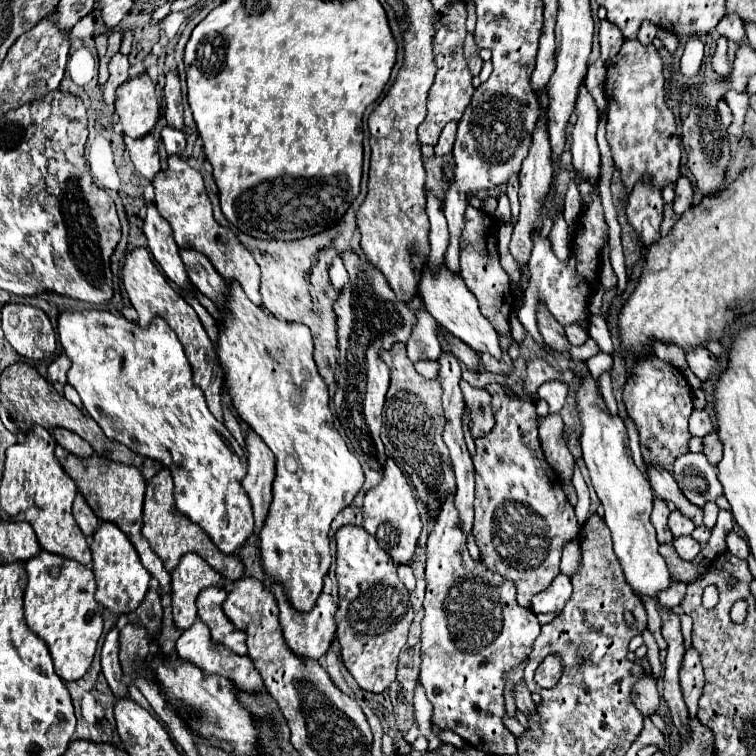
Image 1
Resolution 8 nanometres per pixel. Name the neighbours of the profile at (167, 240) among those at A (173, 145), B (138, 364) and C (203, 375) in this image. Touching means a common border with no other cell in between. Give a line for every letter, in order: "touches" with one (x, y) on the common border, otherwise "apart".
A: apart
B: apart
C: touches (155, 262)

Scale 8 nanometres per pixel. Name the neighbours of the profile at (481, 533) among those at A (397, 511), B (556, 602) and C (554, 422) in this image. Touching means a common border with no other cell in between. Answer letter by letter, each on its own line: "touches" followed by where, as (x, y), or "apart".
A: apart
B: touches (543, 589)
C: touches (544, 452)

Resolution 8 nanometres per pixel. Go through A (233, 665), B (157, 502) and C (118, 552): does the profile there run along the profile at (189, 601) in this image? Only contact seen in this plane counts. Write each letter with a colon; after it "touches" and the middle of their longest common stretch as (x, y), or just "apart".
A: touches (191, 625)
B: touches (204, 561)
C: apart

